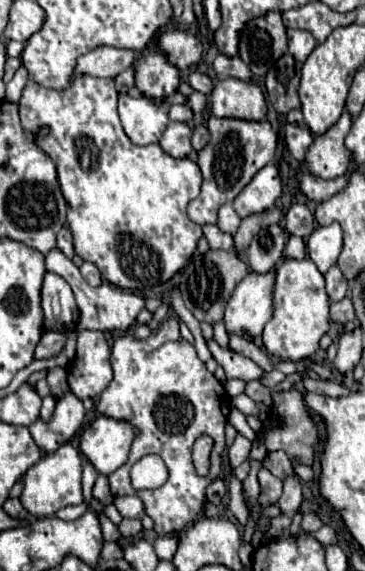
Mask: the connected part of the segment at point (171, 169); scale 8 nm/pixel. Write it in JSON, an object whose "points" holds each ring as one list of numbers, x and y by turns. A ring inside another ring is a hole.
{"points":[[77,75,65,91,53,91,29,81,19,101,19,117,23,129,37,135,35,145,41,147,57,167,57,181,69,207,67,219,73,233,75,253,83,261,95,263,103,279,121,289,149,289,163,285,189,263,197,249,197,241,203,237,201,227,187,219,187,203,199,195,203,181,201,171,191,159,173,159,159,145,141,147,129,141,119,121,113,79],[41,127,47,127,49,133,39,135]]}

